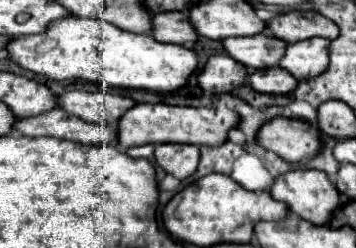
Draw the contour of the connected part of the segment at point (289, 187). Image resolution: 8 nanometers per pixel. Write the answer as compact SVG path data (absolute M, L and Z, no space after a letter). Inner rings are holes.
M292 170L288 174L282 174L280 178L276 178L276 184L272 186L270 194L272 198L288 204L294 214L308 222L314 222L316 226L326 226L330 222L332 212L340 206L340 192L336 190L336 186L332 190L330 178L320 170Z

